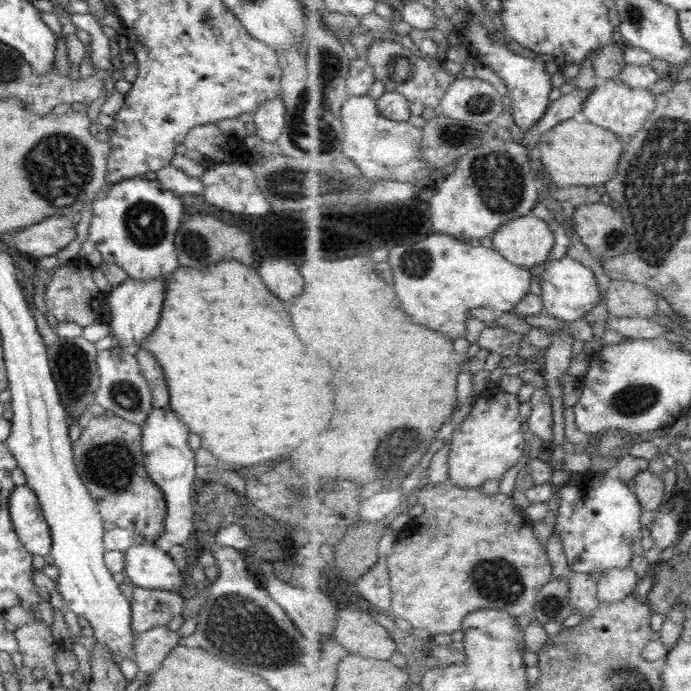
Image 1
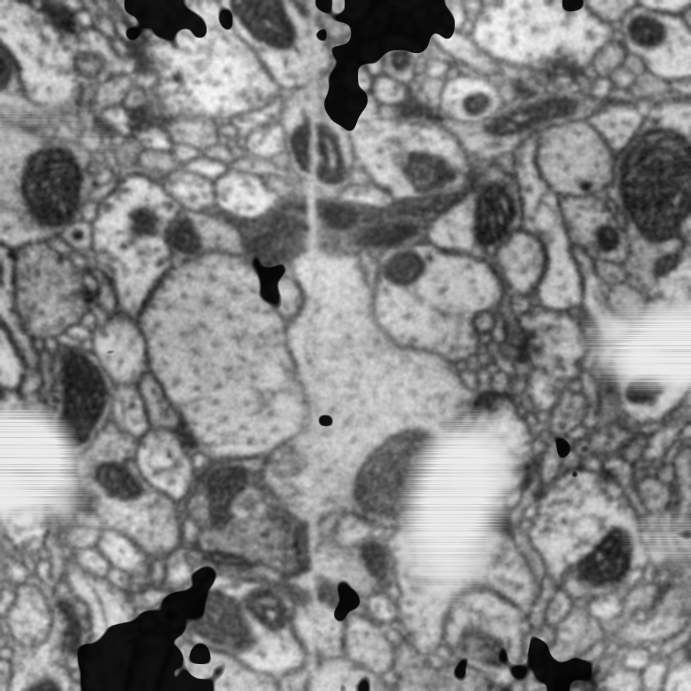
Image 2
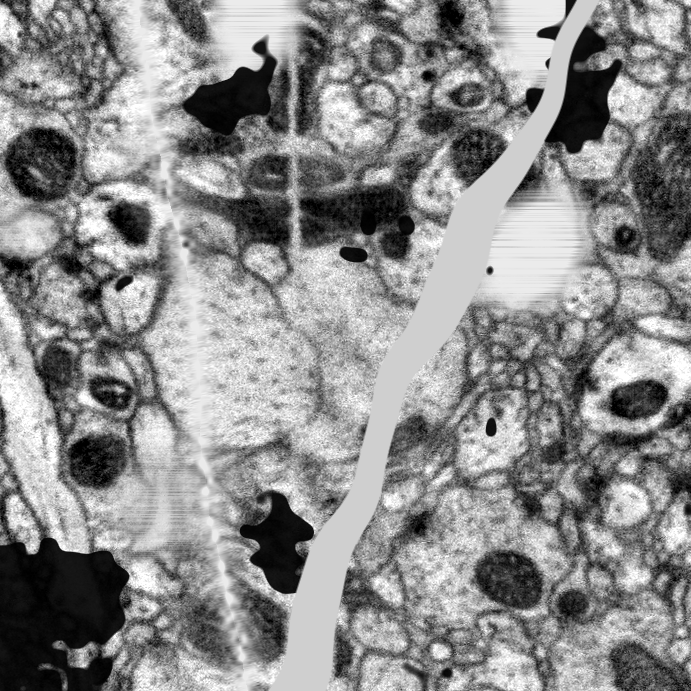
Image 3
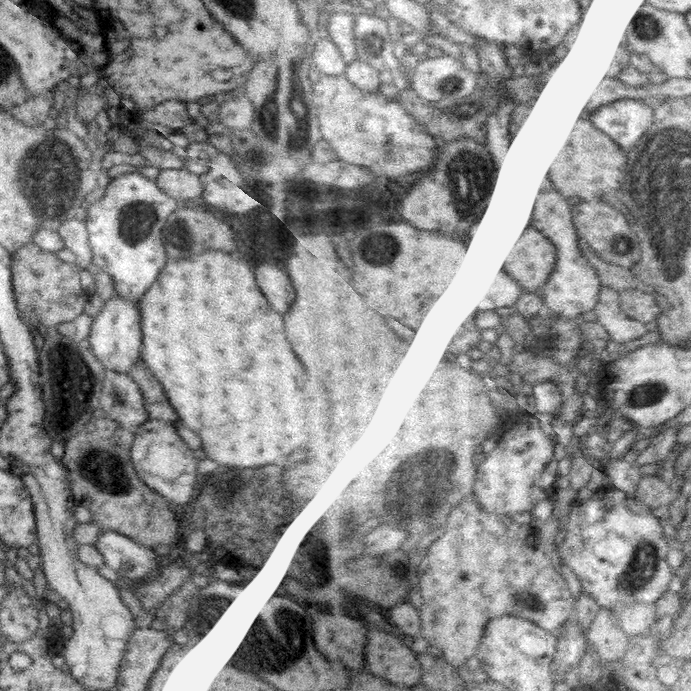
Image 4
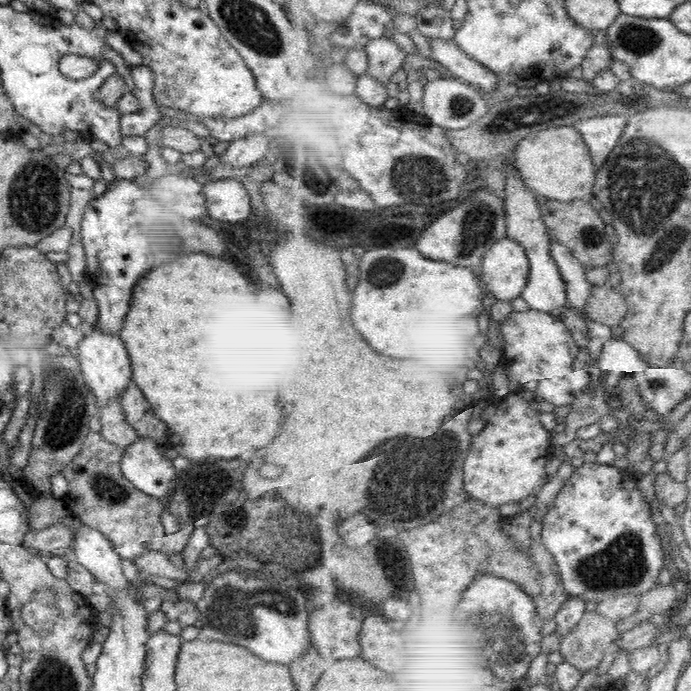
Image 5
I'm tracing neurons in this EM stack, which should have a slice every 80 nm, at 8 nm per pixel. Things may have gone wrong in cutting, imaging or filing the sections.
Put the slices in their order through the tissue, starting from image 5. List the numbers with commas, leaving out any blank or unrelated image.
5, 2, 4, 1, 3

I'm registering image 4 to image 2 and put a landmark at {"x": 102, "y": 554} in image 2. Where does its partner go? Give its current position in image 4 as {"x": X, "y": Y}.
{"x": 90, "y": 548}

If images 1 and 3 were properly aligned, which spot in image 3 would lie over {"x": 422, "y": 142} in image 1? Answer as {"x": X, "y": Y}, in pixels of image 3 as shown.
{"x": 406, "y": 129}

